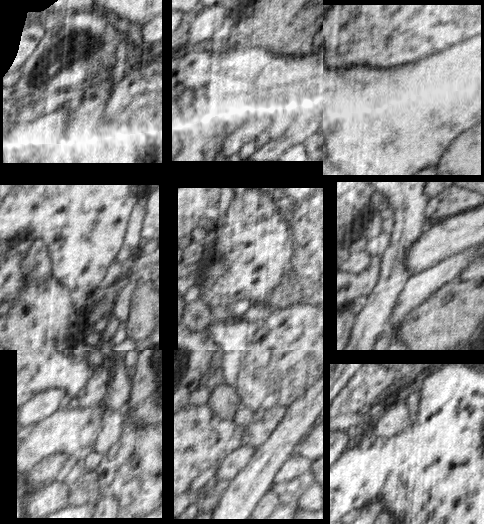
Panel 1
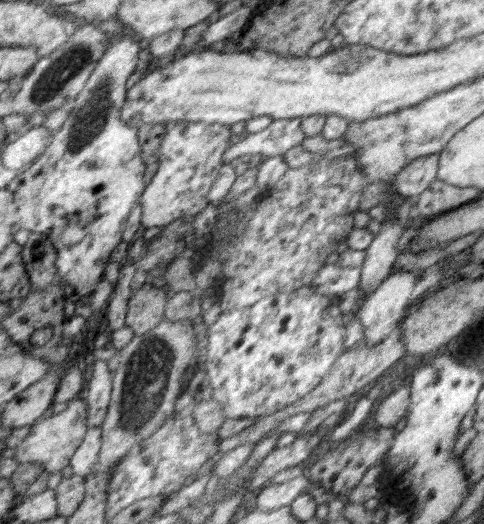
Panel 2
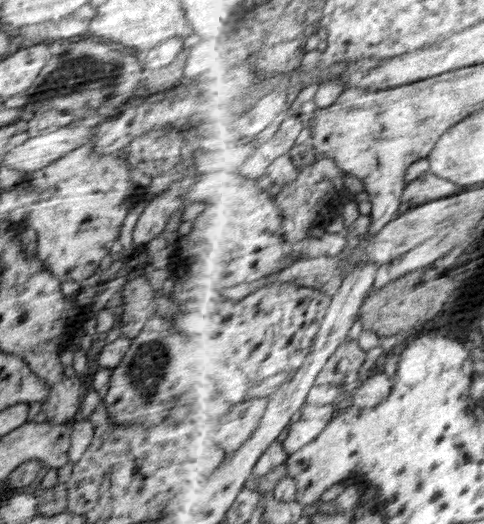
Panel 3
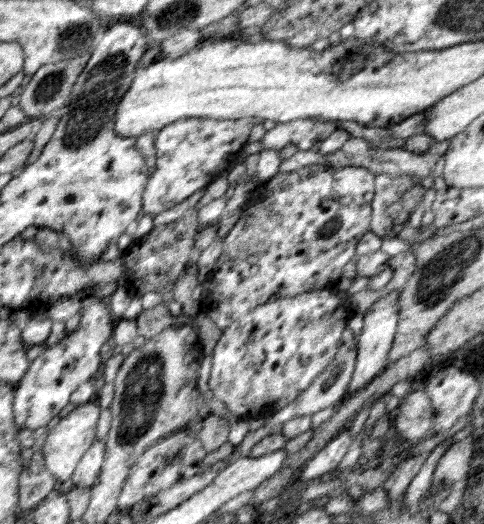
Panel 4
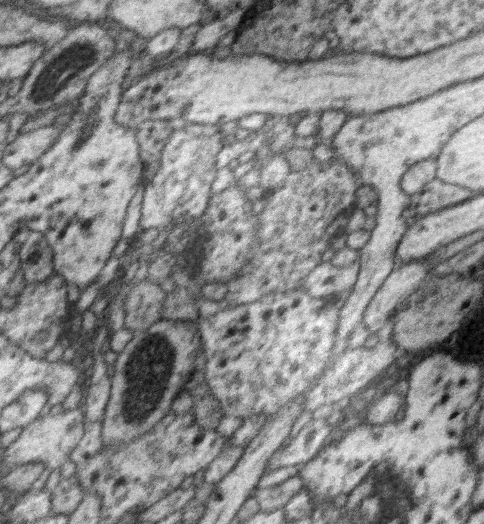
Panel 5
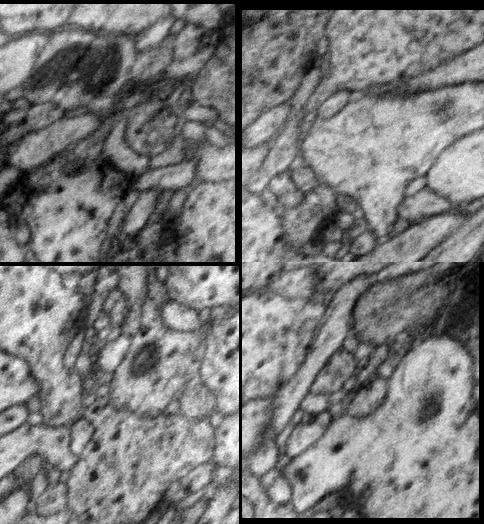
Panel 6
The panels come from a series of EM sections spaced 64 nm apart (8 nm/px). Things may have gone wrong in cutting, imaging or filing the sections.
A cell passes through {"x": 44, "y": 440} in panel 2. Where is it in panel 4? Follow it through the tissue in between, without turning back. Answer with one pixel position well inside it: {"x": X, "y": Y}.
{"x": 67, "y": 444}

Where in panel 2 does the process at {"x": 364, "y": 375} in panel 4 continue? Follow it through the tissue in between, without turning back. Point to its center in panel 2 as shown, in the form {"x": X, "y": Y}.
{"x": 383, "y": 310}

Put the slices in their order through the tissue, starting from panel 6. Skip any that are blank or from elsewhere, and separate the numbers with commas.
6, 3, 1, 5, 2, 4

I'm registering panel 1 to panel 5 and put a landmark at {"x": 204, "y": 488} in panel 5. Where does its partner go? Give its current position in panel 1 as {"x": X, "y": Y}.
{"x": 223, "y": 482}

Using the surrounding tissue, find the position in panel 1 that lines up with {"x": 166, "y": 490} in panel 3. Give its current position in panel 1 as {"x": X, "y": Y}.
{"x": 185, "y": 474}

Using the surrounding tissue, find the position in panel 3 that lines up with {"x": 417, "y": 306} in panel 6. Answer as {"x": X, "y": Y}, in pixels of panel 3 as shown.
{"x": 412, "y": 303}

